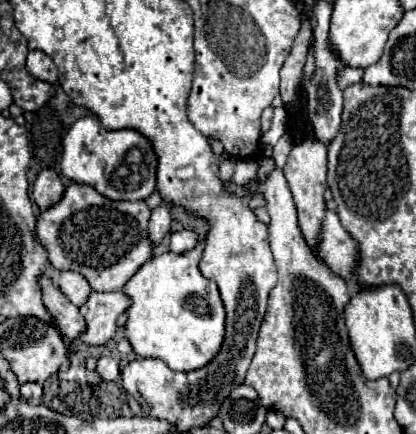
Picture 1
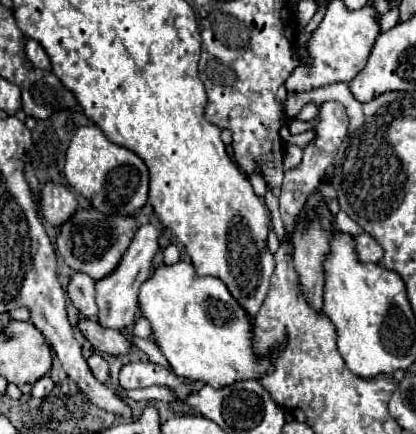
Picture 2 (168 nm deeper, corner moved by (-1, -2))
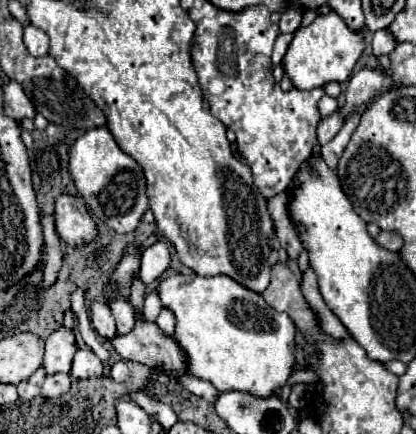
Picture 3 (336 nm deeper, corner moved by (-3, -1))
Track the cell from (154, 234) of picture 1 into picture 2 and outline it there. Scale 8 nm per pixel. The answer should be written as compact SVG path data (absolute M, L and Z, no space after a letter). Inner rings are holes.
M143 224L129 250L125 252L123 260L119 262L119 266L115 268L113 274L109 274L107 278L97 282L97 308L99 308L99 324L105 328L127 328L133 324L135 314L139 312L137 308L137 294L139 294L139 286L149 278L151 274L151 262L159 250L159 228L155 224Z

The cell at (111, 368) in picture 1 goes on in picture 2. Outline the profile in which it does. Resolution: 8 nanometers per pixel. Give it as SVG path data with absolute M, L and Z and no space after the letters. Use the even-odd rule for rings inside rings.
M93 354L91 358L87 358L87 364L99 382L109 382L109 362L101 354Z

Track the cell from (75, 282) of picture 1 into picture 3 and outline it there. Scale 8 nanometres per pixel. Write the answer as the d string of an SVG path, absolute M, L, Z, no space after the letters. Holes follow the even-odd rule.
M93 303L91 305L91 323L95 327L95 331L105 337L105 339L111 339L117 335L117 329L115 329L115 319L111 315L111 309L103 303Z

